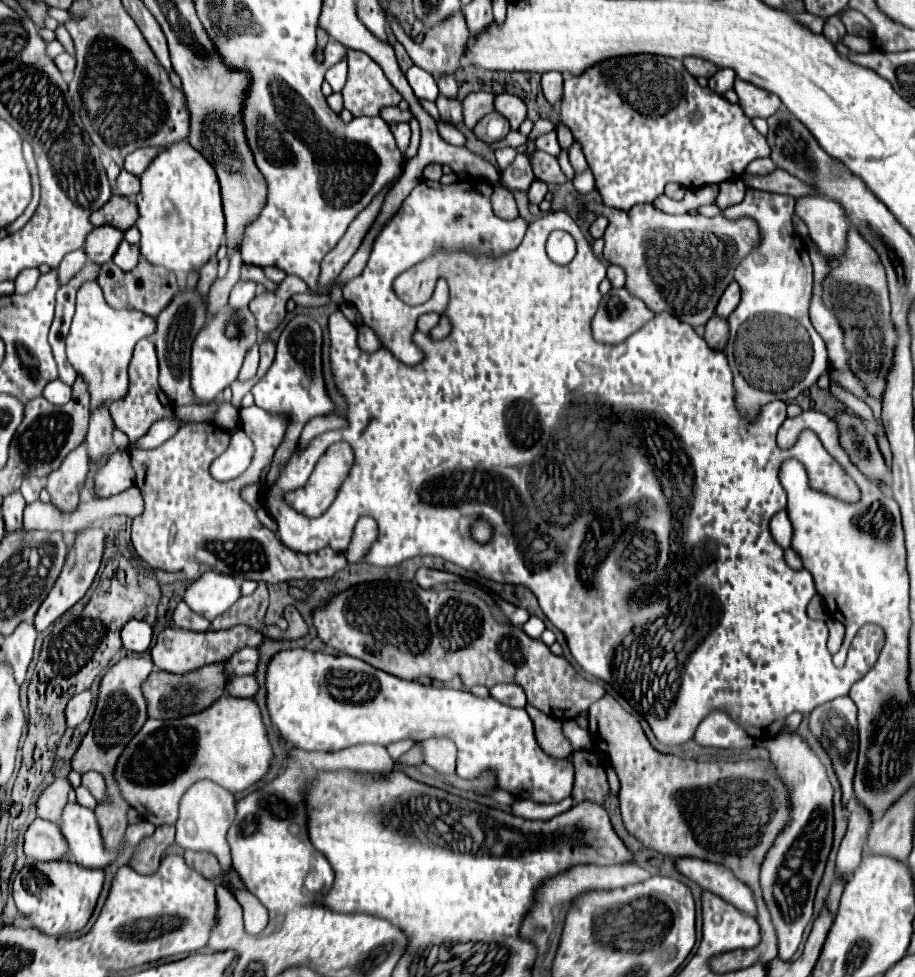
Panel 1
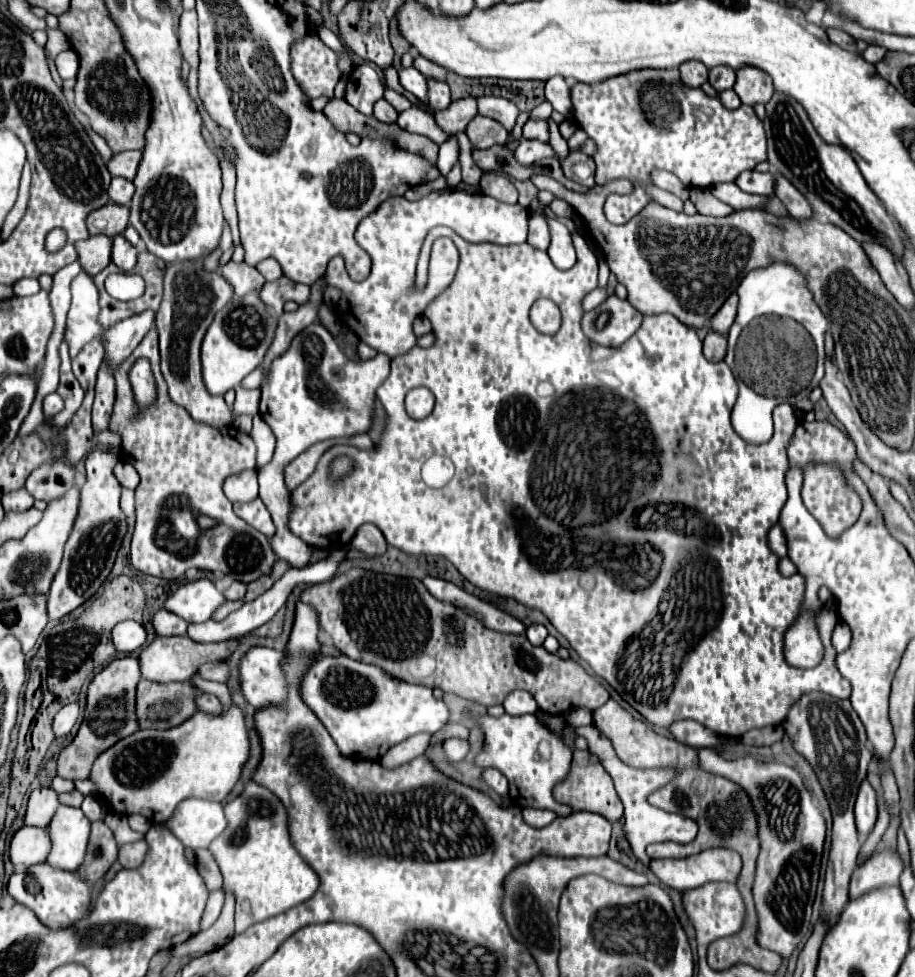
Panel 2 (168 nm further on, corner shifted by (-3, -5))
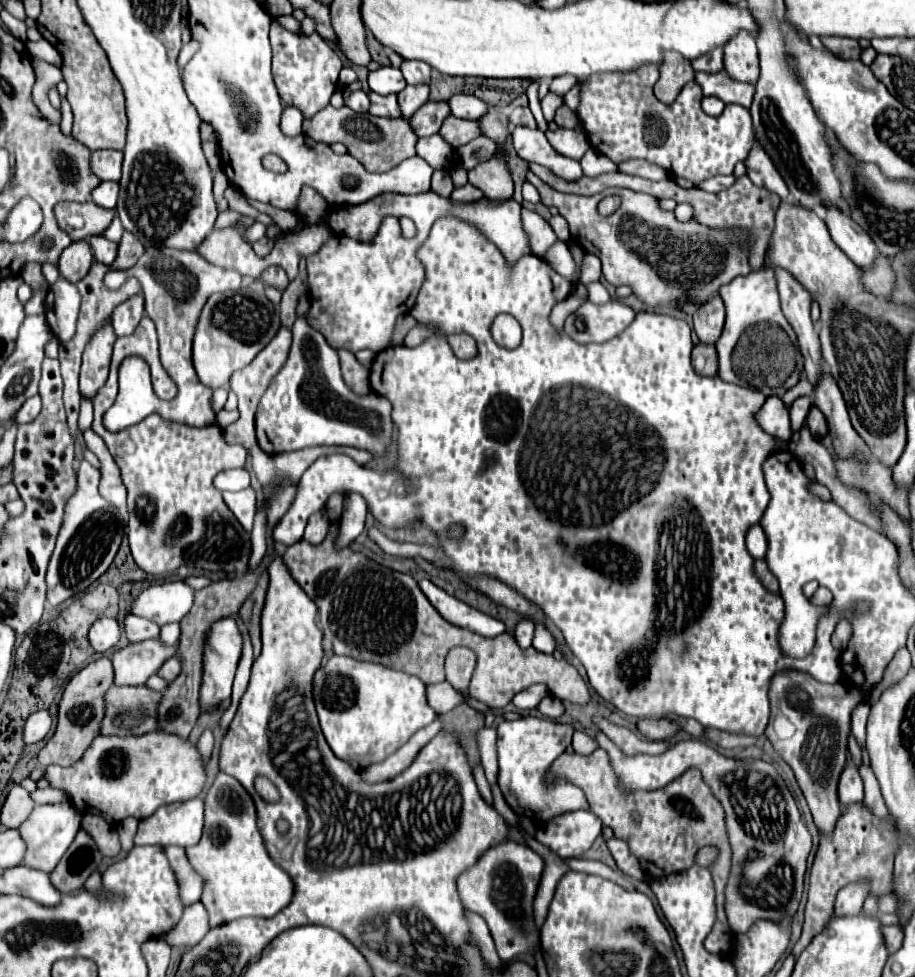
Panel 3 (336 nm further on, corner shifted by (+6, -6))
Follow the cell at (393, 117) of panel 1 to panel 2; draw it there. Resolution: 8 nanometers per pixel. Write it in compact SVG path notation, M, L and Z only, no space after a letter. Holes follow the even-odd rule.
M382 99L382 101L378 101L378 105L374 105L374 117L382 123L396 123L398 113L394 111L394 107L388 105L386 99Z

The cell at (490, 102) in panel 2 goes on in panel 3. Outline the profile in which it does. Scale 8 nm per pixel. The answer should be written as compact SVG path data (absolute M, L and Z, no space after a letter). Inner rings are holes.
M455 94L447 100L447 104L453 116L467 118L467 120L477 120L487 110L487 104L483 100L467 94Z

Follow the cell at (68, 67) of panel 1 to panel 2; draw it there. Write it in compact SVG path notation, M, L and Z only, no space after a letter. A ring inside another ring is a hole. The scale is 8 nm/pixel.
M74 51L60 53L58 59L56 59L56 67L58 67L58 73L60 73L62 81L66 81L70 77L76 77L76 71L78 71L78 55Z

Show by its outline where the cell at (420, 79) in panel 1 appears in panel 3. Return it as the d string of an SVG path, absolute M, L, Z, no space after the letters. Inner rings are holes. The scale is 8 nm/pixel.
M381 66L373 72L369 72L369 78L367 78L367 84L373 92L385 96L385 94L397 94L401 92L407 82L401 74L399 68L393 68L393 66Z

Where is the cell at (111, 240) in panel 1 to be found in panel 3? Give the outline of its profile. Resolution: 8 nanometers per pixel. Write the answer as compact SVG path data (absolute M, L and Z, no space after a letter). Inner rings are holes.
M79 240L61 252L57 270L65 280L75 284L87 274L91 262L93 262L93 252L89 250L89 244L85 240Z

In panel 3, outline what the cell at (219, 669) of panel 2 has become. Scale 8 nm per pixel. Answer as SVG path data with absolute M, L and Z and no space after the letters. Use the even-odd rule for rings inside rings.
M169 658L169 660L165 660L163 662L163 666L159 668L159 672L157 672L161 678L165 678L167 682L171 682L177 674L179 674L179 658Z

